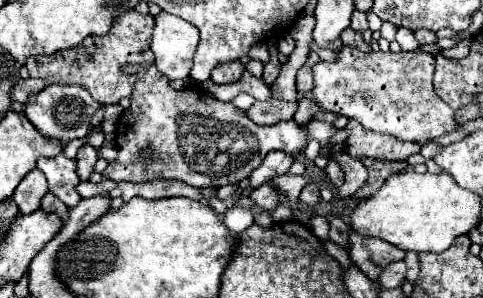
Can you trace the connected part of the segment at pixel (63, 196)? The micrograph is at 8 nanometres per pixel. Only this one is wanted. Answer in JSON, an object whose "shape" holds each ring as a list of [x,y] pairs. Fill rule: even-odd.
{"shape":[[[64,152],[54,158],[38,158],[38,170],[44,172],[50,192],[56,194],[66,206],[72,208],[80,202],[80,194],[74,190],[74,186],[80,182],[76,162],[66,158]]]}

